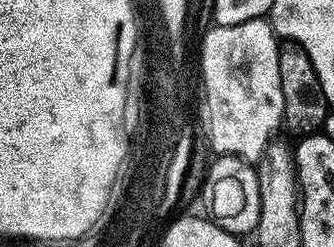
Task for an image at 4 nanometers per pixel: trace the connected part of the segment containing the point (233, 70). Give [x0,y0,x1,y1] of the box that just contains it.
[199,19,285,163]

